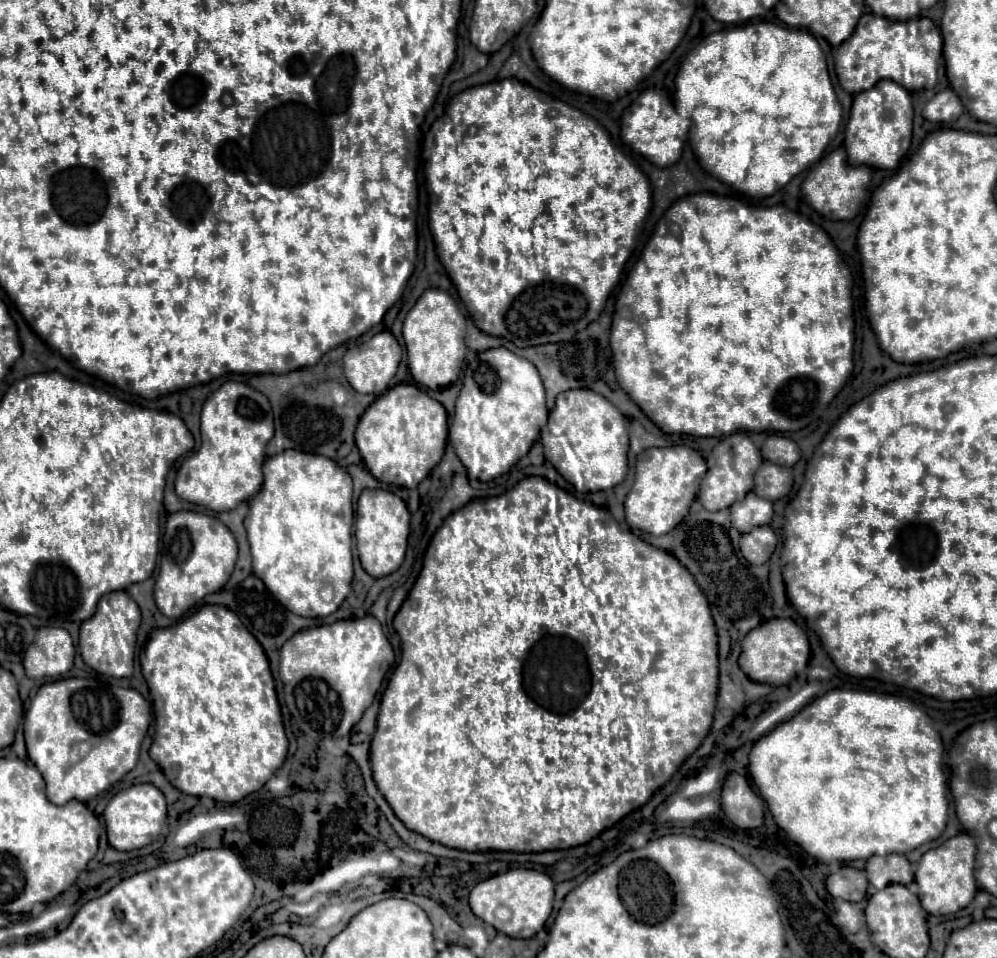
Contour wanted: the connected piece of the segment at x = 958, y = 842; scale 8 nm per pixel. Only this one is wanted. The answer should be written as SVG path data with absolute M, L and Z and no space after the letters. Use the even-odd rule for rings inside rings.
M960 833L948 839L944 845L930 849L922 855L916 867L916 883L918 883L918 899L926 913L930 915L952 915L964 909L976 895L976 879L974 879L974 857L976 843L968 833Z

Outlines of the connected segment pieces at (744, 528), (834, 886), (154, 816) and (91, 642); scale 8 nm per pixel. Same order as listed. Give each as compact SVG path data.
M754 493L746 495L744 501L738 501L738 503L734 503L734 507L730 507L732 527L738 529L740 533L748 533L754 527L768 525L772 515L774 515L772 501L762 499L758 495L754 495Z
M842 867L840 871L828 875L826 889L832 897L840 897L844 901L862 901L866 897L866 875L854 867Z
M150 783L132 785L116 793L104 809L108 841L118 851L132 851L154 843L160 837L160 831L166 823L166 799L162 791Z
M114 591L98 601L96 613L80 627L80 655L88 667L108 677L132 677L134 671L134 645L140 609L126 591Z

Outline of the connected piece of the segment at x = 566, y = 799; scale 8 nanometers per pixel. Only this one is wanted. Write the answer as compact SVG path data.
M530 475L530 477L524 477L522 481L518 481L504 495L488 497L488 499L472 499L470 503L466 503L466 507L462 507L462 509L454 511L450 517L446 517L442 527L432 537L426 550L422 571L420 571L408 599L402 603L402 607L394 619L394 627L402 639L402 659L399 660L388 681L388 687L382 695L378 727L376 727L376 733L372 739L372 753L370 753L374 781L380 789L380 793L386 797L386 801L390 803L390 807L394 809L398 819L408 829L428 837L430 841L442 843L442 845L452 847L452 849L532 853L532 851L570 849L570 847L588 843L590 839L600 835L604 829L610 829L614 823L618 823L628 813L640 809L654 795L656 789L660 789L664 783L670 781L670 777L700 747L702 739L710 731L714 707L710 707L710 711L706 711L706 703L710 703L710 683L718 683L718 635L716 635L714 619L706 619L706 615L712 615L712 613L710 613L710 607L708 607L704 593L696 585L694 577L686 571L686 567L682 567L682 563L678 563L678 559L674 559L674 555L670 555L662 549L656 549L656 547L648 545L646 541L642 541L640 537L636 537L632 531L622 529L616 523L616 519L610 515L608 509L598 507L594 503L584 503L584 501L576 499L574 495L562 491L560 487L556 487L554 483L550 483L544 477Z

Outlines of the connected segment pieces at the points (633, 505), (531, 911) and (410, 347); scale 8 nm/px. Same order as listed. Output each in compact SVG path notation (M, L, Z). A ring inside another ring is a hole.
M674 445L674 447L652 447L642 451L636 459L634 485L624 501L626 523L632 529L640 529L650 535L664 535L672 531L688 513L688 507L696 497L704 473L706 461L692 447Z
M510 869L506 873L494 875L490 879L480 881L470 891L470 907L476 917L506 933L510 937L534 937L546 923L552 913L554 901L554 883L546 873L538 873L534 869Z
M426 289L416 305L408 311L402 329L408 369L412 377L430 389L452 385L460 376L462 361L466 355L464 331L466 319L460 313L456 301L442 289Z

